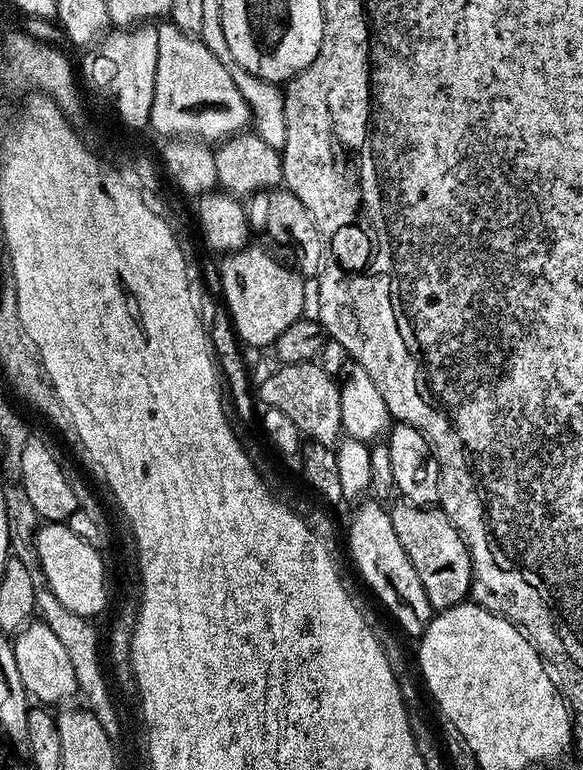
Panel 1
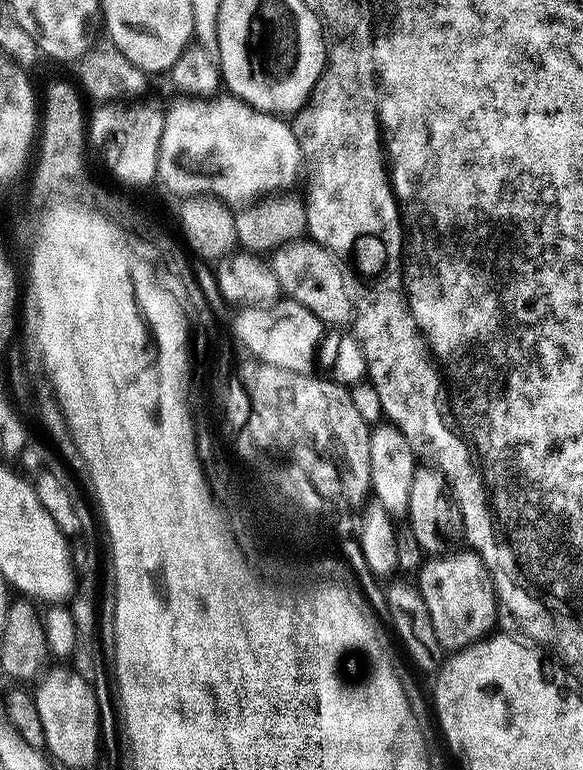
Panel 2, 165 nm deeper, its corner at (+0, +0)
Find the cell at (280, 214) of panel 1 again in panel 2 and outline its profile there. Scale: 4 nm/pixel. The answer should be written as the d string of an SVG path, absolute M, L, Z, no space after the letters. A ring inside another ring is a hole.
M304 238L276 250L270 258L274 274L278 274L280 291L285 297L310 310L326 326L332 324L353 323L358 307L358 284L349 265L340 261L339 256L331 252L331 247L323 248L311 238Z

